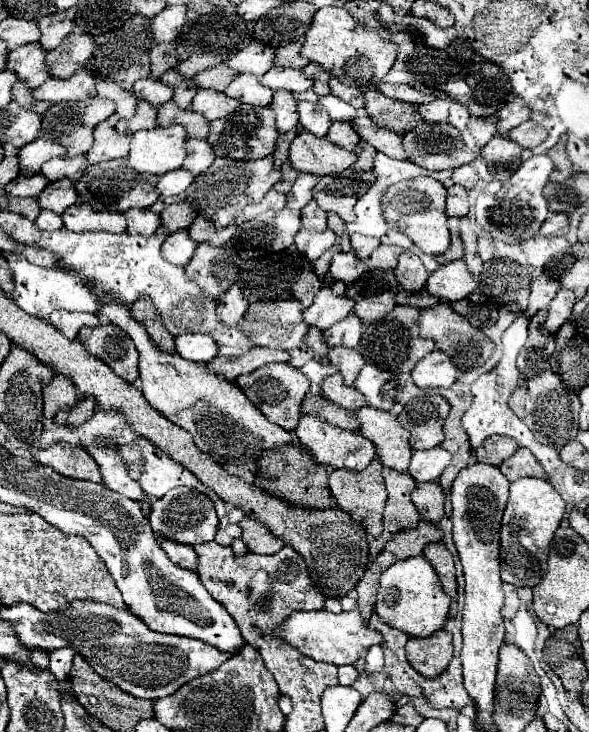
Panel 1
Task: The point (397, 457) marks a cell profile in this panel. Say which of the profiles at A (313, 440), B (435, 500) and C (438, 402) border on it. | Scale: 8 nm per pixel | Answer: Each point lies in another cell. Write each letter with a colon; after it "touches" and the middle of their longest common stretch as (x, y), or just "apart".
A: touches (369, 440)
B: apart
C: touches (406, 429)

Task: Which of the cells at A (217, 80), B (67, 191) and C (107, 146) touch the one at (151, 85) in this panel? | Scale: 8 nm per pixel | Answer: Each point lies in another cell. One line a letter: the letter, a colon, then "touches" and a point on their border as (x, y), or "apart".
A: apart
B: apart
C: apart

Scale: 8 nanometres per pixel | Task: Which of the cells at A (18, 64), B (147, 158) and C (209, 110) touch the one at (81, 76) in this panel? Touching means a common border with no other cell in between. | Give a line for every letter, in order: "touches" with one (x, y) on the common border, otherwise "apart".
A: touches (41, 84)
B: apart
C: apart

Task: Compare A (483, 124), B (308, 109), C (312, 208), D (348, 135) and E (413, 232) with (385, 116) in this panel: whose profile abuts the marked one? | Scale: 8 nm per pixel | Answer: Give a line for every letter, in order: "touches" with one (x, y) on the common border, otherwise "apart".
A: apart
B: apart
C: apart
D: apart
E: apart

